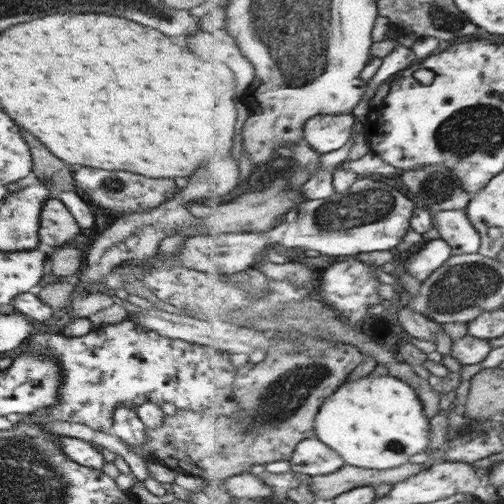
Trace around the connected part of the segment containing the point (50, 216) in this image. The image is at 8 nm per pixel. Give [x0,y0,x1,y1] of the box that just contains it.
[38,196,82,248]

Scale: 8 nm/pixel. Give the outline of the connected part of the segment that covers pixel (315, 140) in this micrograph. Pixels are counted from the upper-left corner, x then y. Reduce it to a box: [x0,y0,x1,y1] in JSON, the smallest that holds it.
[305,114,356,153]

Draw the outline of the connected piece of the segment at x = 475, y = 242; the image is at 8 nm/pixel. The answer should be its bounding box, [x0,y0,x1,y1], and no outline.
[435,209,483,255]

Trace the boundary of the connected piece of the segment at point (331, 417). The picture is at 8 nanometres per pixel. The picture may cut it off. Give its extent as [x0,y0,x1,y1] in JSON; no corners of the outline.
[317,374,432,470]

